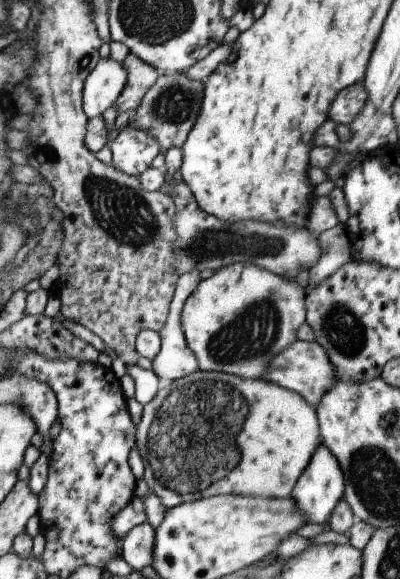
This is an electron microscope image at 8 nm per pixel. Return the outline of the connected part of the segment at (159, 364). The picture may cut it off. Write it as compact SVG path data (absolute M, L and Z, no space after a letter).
M190 270L190 272L181 275L180 280L178 280L173 299L169 306L166 324L164 325L163 330L159 332L161 336L160 352L158 352L156 358L152 360L152 370L160 379L167 378L173 381L194 374L196 371L200 371L196 355L190 350L190 347L184 338L184 333L181 332L181 312L186 299L192 292L194 292L194 290L196 290L198 283L201 281L200 272L200 270Z

